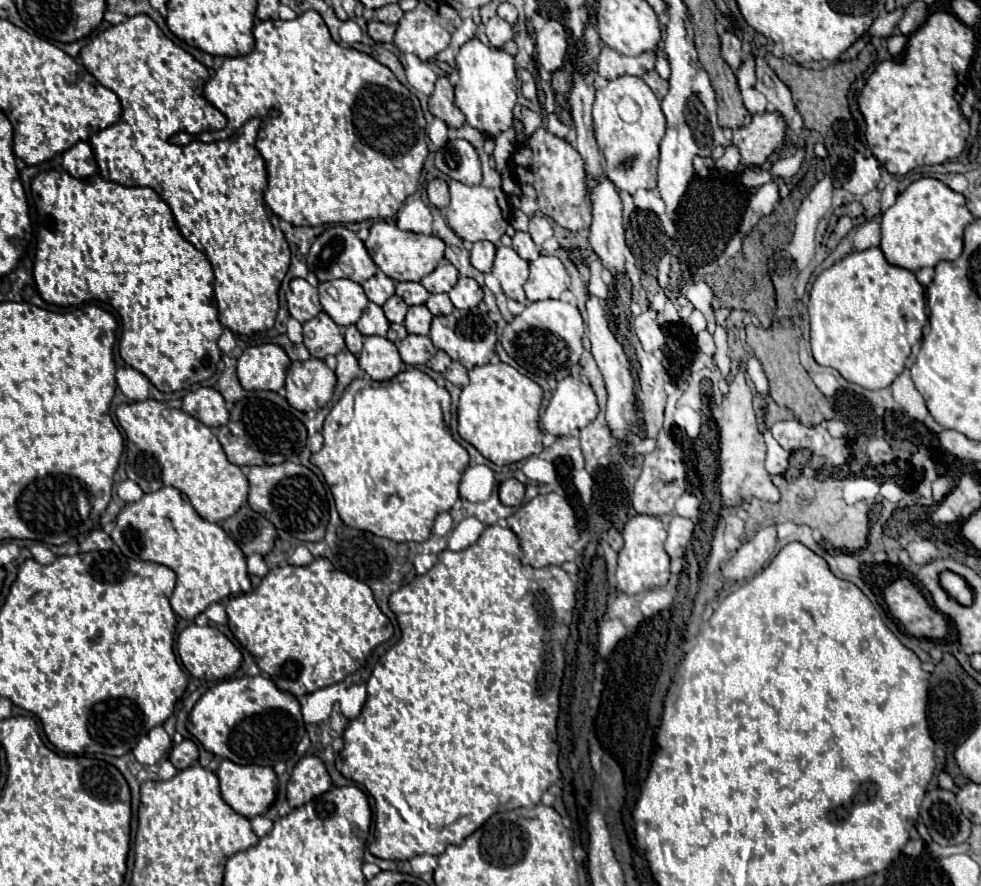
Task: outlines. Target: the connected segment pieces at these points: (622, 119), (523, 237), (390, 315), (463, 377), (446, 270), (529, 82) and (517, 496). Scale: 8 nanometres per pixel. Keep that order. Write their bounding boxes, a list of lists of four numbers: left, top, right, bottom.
[[593,76,665,194],[513,232,541,260],[383,294,407,322],[443,362,469,386],[421,262,459,292],[521,70,537,100],[499,478,525,506]]

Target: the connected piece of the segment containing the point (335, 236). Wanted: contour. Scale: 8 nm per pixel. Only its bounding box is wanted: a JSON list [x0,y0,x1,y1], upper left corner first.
[307,226,377,284]

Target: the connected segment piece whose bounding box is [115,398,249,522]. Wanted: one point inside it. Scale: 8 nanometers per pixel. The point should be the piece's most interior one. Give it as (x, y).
(165, 447)

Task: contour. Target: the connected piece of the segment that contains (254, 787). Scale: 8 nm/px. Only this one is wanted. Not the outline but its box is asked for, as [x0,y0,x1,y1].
[217,760,277,818]

